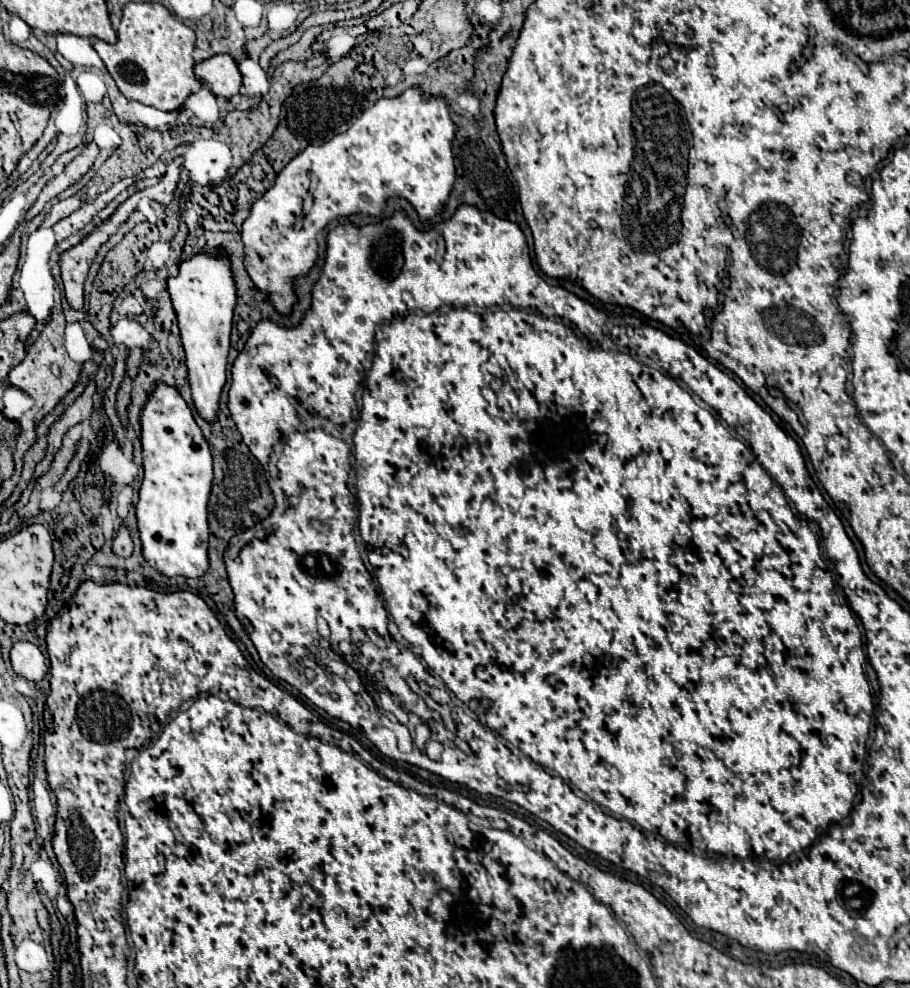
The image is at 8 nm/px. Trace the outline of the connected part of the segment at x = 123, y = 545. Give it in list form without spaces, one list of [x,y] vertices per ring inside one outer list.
[[[125,527],[119,529],[117,537],[113,539],[113,553],[117,557],[129,557],[133,553],[133,541],[131,541],[131,535]]]

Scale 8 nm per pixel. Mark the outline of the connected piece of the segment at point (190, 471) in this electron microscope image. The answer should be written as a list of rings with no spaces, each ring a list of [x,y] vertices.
[[[159,383],[141,411],[145,477],[135,505],[145,561],[165,577],[203,577],[209,569],[207,501],[213,481],[213,457],[189,405],[175,387]]]

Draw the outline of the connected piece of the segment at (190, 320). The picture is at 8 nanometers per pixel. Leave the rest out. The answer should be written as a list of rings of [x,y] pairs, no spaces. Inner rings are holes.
[[[221,251],[217,255],[197,253],[193,259],[181,263],[179,275],[169,279],[167,285],[173,307],[177,311],[181,339],[187,355],[191,397],[199,417],[213,423],[219,413],[219,397],[225,385],[229,335],[233,325],[231,319],[237,299],[229,259]]]

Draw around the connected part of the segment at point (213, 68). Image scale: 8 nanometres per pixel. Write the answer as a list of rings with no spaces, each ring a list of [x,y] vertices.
[[[213,55],[195,65],[195,77],[217,97],[233,97],[241,89],[241,73],[229,55]]]

